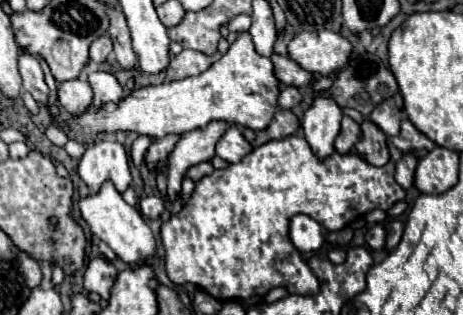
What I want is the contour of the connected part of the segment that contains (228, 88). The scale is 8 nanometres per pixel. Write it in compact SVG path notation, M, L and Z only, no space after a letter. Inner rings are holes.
M239 32L227 54L213 62L205 72L183 80L133 90L117 104L109 102L101 108L89 106L83 114L67 120L65 132L69 140L77 140L87 146L89 142L99 140L99 136L117 134L119 130L161 138L167 134L183 134L201 128L211 120L227 120L235 122L237 126L263 130L277 110L277 86L279 82L273 74L271 60L257 54L249 32Z

